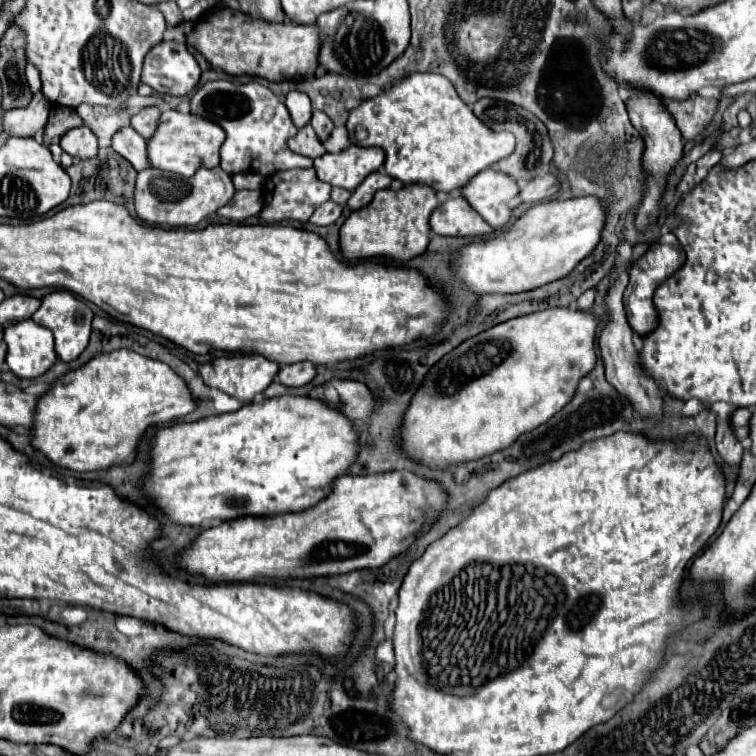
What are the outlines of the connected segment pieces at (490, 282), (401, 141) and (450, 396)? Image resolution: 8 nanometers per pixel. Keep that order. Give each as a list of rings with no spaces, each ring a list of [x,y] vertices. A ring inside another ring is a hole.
[[[571,197],[561,201],[545,201],[531,209],[527,209],[507,231],[497,233],[495,237],[479,243],[471,243],[463,247],[461,255],[453,259],[453,269],[459,273],[463,283],[475,291],[477,295],[485,293],[521,293],[551,283],[559,277],[565,277],[575,269],[579,261],[583,261],[601,239],[601,231],[605,225],[605,207],[597,197]]]
[[[413,73],[401,83],[385,89],[375,99],[363,101],[349,113],[347,119],[349,139],[361,147],[381,147],[385,151],[385,171],[401,183],[423,183],[435,191],[453,191],[467,185],[467,179],[505,159],[515,149],[515,137],[507,131],[491,131],[483,125],[473,111],[457,97],[451,81],[435,73]]]
[[[553,307],[499,323],[447,353],[429,369],[421,389],[413,397],[401,427],[403,449],[431,469],[447,467],[491,455],[505,449],[525,431],[533,431],[563,409],[575,395],[577,383],[589,375],[597,363],[595,355],[597,317],[589,311]]]

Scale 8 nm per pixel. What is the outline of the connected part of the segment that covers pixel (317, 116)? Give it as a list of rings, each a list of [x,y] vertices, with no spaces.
[[[313,111],[313,117],[311,117],[311,127],[315,129],[317,137],[321,141],[325,141],[333,129],[333,121],[323,113],[323,111]]]

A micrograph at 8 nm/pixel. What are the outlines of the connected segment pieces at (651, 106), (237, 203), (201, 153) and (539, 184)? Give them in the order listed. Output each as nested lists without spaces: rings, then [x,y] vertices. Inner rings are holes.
[[[619,85],[619,89],[627,91],[625,105],[627,105],[629,119],[631,119],[633,127],[641,133],[641,137],[645,141],[643,165],[645,165],[645,171],[649,173],[649,179],[647,179],[647,193],[643,197],[639,213],[637,213],[637,227],[643,229],[647,225],[655,225],[655,221],[657,221],[659,199],[661,199],[661,193],[665,189],[667,175],[671,173],[671,169],[677,165],[677,161],[683,155],[683,139],[681,139],[681,133],[679,133],[679,129],[675,125],[675,119],[665,109],[663,101],[659,101],[659,97],[651,97],[651,93],[635,93],[635,89],[627,89],[627,85]]]
[[[237,191],[233,199],[223,205],[217,213],[231,221],[245,221],[251,215],[257,215],[263,209],[261,191]]]
[[[163,95],[163,103],[157,107],[161,111],[159,125],[153,137],[147,141],[147,159],[151,167],[181,177],[191,177],[199,167],[213,169],[219,165],[219,149],[225,141],[225,133],[217,123],[193,115],[188,96]]]
[[[545,173],[541,177],[531,179],[519,193],[519,201],[523,203],[535,203],[553,197],[559,191],[559,179],[551,173]]]

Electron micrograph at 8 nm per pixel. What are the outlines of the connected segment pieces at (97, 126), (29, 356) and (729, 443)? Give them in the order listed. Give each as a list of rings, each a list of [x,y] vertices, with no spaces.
[[[79,105],[77,113],[85,121],[85,125],[101,139],[109,141],[121,127],[129,125],[129,113],[115,107],[91,107],[91,105]]]
[[[33,319],[9,325],[5,329],[5,343],[7,365],[17,377],[35,379],[57,361],[51,331],[37,325]]]
[[[727,419],[717,423],[717,451],[721,455],[721,459],[729,465],[739,465],[741,463],[741,455],[743,455],[743,447],[737,441],[735,433],[731,433],[731,423]]]

